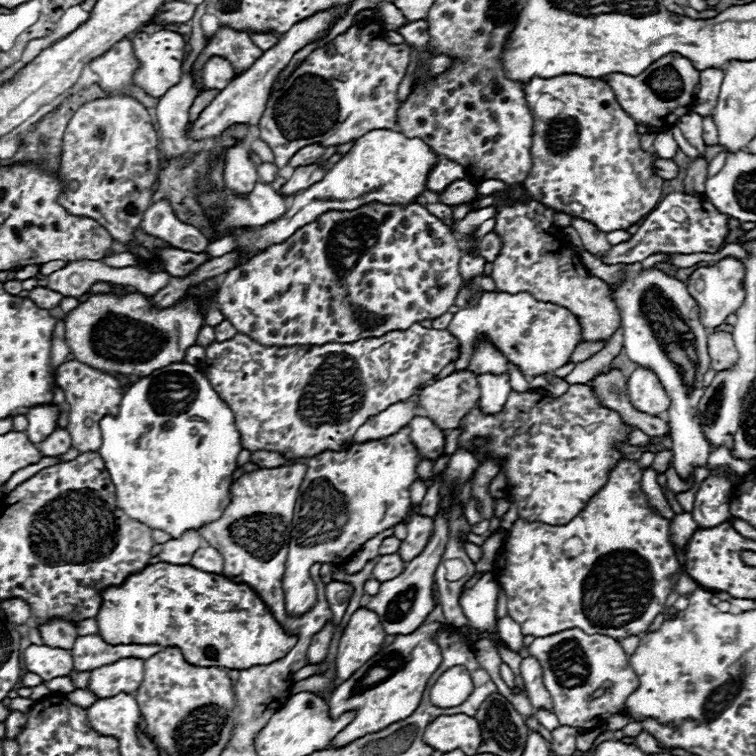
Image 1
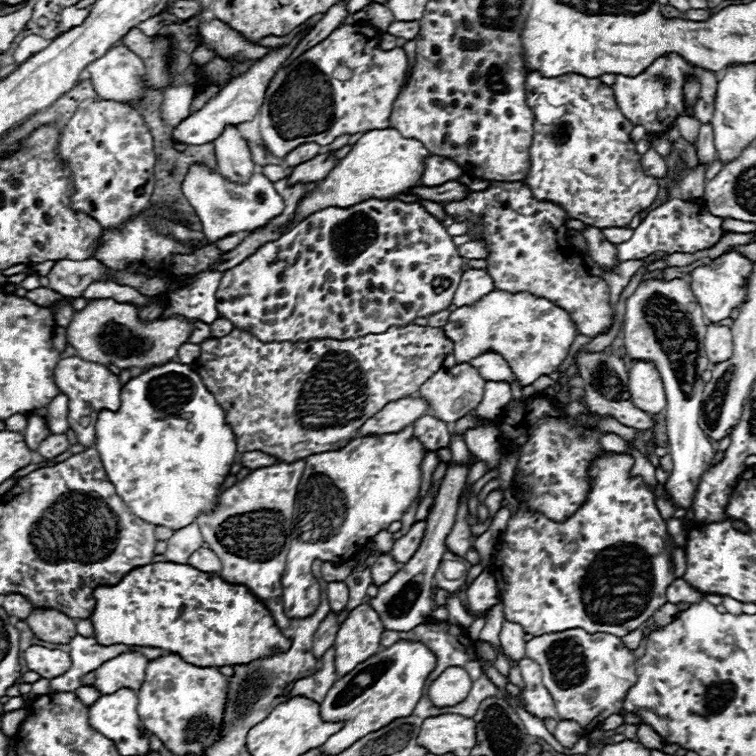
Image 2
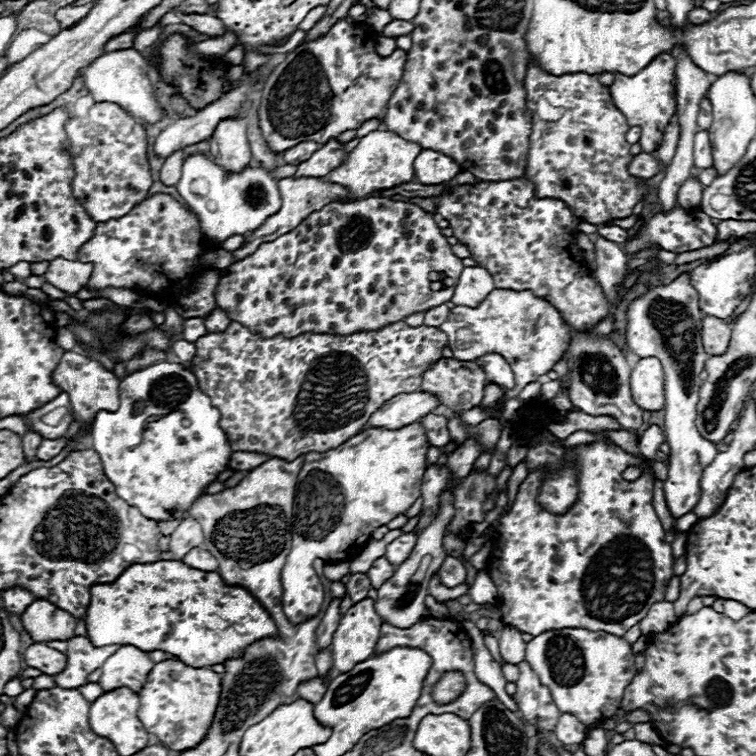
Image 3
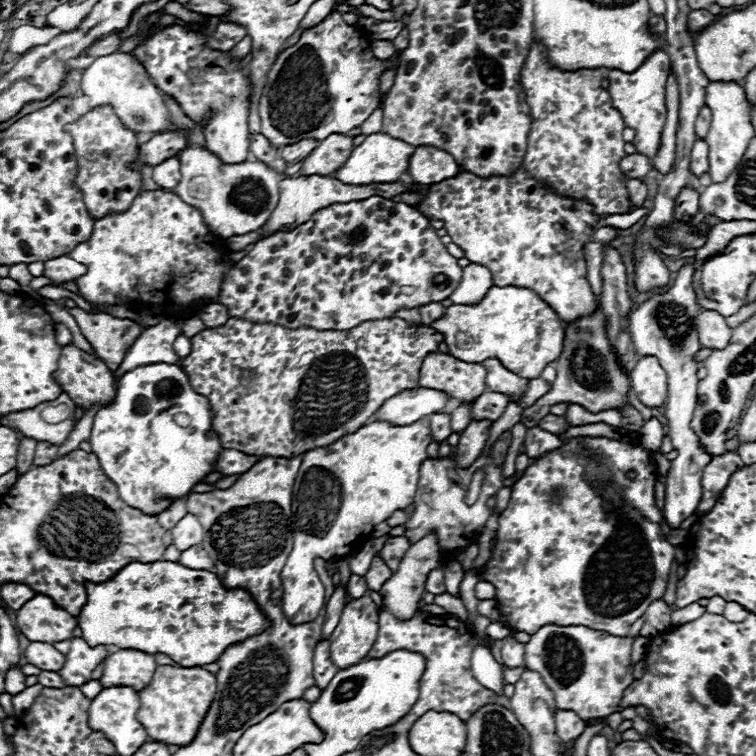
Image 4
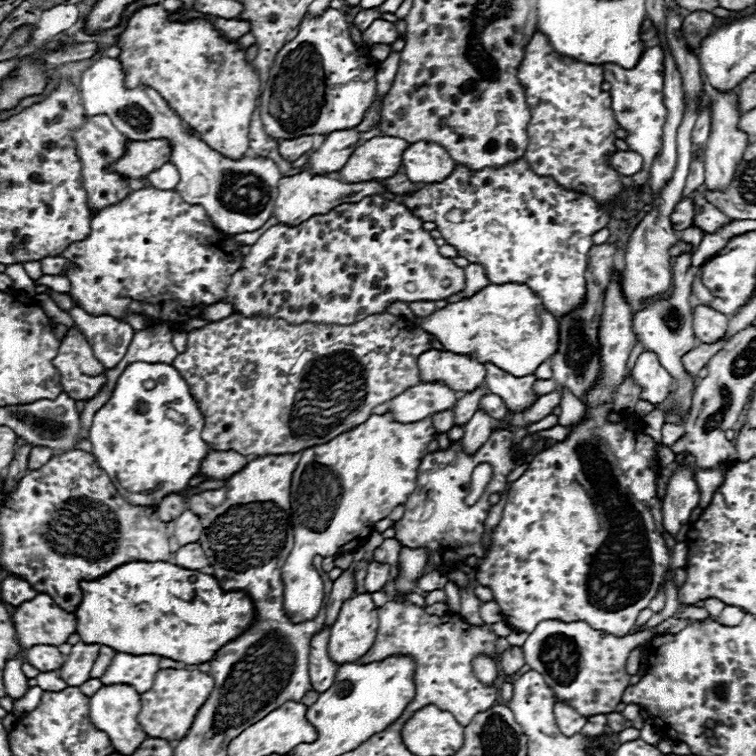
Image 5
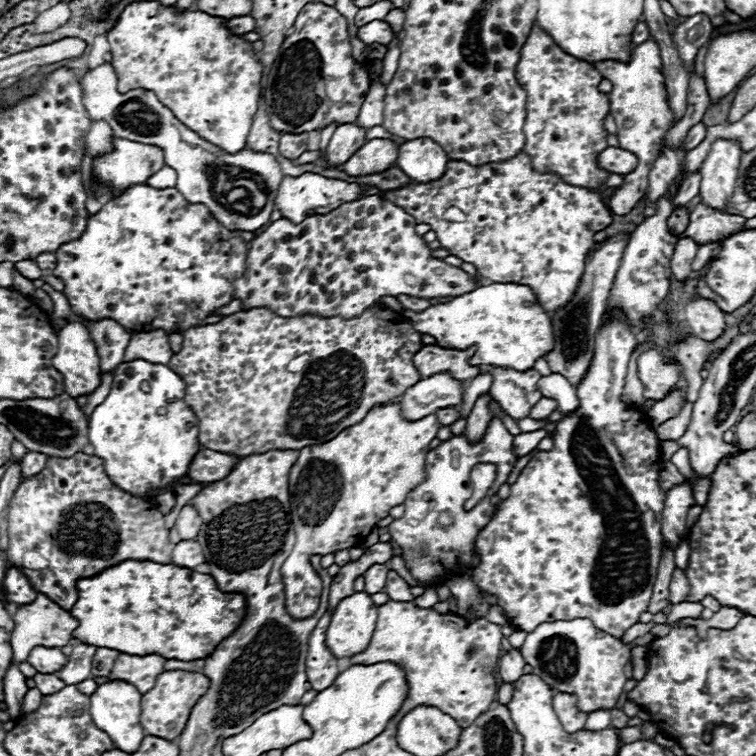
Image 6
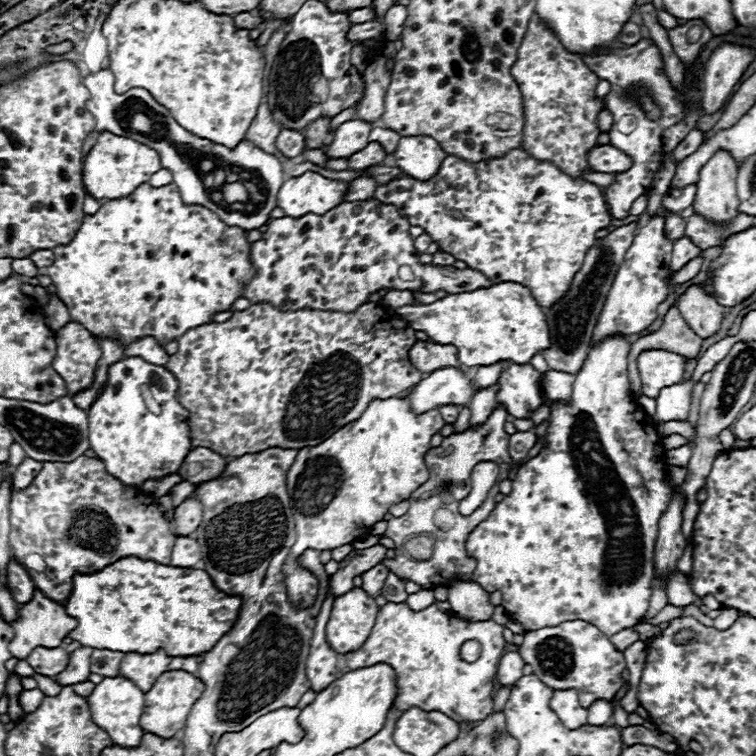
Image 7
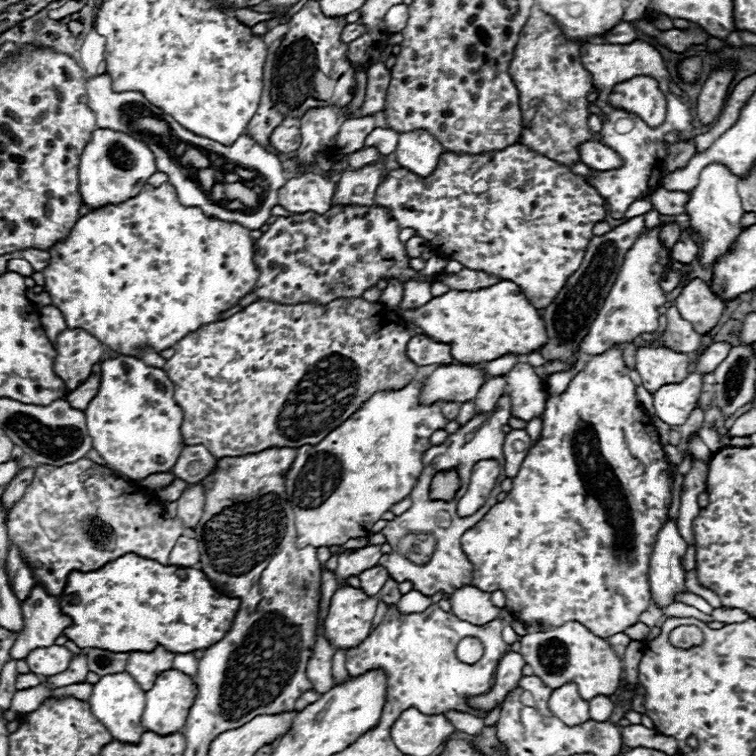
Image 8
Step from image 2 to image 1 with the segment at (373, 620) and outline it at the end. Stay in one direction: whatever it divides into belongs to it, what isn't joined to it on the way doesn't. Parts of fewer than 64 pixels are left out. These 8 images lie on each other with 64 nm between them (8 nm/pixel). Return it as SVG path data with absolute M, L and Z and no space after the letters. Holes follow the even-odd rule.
M358 608L338 644L336 676L348 680L368 658L372 658L384 644L386 632L374 612Z

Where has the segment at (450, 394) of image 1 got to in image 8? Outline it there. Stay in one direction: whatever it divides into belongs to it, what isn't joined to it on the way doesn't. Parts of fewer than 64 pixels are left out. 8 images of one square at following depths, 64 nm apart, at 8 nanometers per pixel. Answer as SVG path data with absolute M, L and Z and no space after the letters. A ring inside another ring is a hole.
M414 336L408 342L408 358L416 366L432 366L432 364L454 364L454 358L450 354L448 344L434 342L428 336Z

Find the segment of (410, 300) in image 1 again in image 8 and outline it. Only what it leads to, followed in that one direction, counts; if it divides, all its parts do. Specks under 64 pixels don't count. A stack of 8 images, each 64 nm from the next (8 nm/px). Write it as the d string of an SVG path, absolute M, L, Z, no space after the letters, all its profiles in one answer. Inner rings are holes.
M376 204L372 206L332 206L324 214L306 212L300 216L288 216L278 218L270 224L270 228L254 242L254 264L258 266L258 280L252 288L252 294L258 300L272 300L278 304L302 304L302 302L316 302L316 304L328 304L334 298L362 298L362 294L376 286L382 278L396 278L398 282L408 280L422 280L428 284L442 282L450 290L476 290L476 288L488 288L492 284L498 284L500 280L494 276L488 276L482 270L470 270L462 268L456 274L444 276L444 272L434 274L432 278L426 278L422 272L410 268L410 256L406 254L406 242L400 242L400 226L390 214L390 210L380 208Z

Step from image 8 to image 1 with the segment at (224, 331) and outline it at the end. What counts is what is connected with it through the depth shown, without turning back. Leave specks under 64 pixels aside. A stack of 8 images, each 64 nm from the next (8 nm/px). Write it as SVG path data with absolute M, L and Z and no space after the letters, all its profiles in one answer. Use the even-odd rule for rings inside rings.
M412 324L406 332L388 332L380 338L358 340L356 344L324 344L308 348L264 348L252 338L236 334L232 340L214 342L206 348L200 372L208 376L212 388L216 388L232 408L244 450L256 452L268 448L268 452L284 452L284 456L312 458L324 450L344 450L344 444L352 440L356 430L370 416L380 414L390 404L414 396L420 384L436 378L450 362L456 362L458 356L460 342L448 330L424 328L420 324ZM380 348L386 348L386 358L376 364L370 356Z

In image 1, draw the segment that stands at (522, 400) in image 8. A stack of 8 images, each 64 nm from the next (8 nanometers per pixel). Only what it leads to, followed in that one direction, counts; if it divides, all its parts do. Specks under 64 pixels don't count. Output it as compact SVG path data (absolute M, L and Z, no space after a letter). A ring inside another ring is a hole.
M482 336L474 346L468 370L474 374L504 374L508 368L504 354L486 336Z

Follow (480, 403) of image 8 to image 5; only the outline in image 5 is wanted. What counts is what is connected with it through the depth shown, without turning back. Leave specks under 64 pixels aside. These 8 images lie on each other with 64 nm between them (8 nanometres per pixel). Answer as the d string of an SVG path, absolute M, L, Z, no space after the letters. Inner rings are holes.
M478 410L472 416L472 420L468 420L468 424L464 426L464 436L460 440L466 454L474 454L490 438L492 424L494 420L488 414L484 414L482 410Z

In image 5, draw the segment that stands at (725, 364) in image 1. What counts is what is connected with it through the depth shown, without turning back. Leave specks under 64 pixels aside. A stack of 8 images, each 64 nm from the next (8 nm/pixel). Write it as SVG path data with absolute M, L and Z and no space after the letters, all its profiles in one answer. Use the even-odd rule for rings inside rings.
M696 306L696 312L694 312L694 332L696 332L696 338L702 342L702 344L714 344L718 342L726 330L728 330L728 318L720 312L716 312L714 308L708 308L708 306Z

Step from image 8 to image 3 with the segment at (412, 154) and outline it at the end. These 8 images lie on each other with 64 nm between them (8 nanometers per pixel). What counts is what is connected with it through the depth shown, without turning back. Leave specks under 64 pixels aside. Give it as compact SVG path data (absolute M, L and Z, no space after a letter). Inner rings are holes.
M424 150L414 162L414 172L420 184L444 184L450 182L456 174L460 174L462 168L450 156Z

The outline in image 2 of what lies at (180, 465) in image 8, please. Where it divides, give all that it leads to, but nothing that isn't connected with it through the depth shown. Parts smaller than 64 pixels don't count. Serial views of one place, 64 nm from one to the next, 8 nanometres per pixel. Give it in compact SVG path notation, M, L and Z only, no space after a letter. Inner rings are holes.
M244 452L244 454L238 454L238 458L246 468L262 468L262 466L272 466L278 462L276 456L272 454L266 454L266 452Z

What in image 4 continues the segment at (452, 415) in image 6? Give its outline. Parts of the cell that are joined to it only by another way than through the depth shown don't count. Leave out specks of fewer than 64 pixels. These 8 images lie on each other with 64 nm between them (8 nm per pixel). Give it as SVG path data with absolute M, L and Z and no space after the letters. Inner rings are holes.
M430 414L428 422L430 422L430 432L432 432L434 442L440 444L440 442L448 440L448 436L452 434L452 430L450 430L450 414Z

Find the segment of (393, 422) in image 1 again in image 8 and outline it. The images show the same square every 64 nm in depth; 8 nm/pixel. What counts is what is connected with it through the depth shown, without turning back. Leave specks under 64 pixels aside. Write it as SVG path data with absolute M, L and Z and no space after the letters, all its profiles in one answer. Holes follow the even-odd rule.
M450 364L436 368L424 382L420 392L422 404L434 402L468 402L484 384L484 374L478 364Z

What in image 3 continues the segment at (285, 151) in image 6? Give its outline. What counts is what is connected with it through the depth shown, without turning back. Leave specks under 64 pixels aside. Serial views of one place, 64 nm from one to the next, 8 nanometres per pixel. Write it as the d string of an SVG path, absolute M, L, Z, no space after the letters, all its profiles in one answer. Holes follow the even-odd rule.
M304 142L304 144L296 144L296 148L288 148L288 152L282 154L286 164L300 164L304 160L308 160L308 156L312 156L316 150L320 148L320 144L316 142Z

